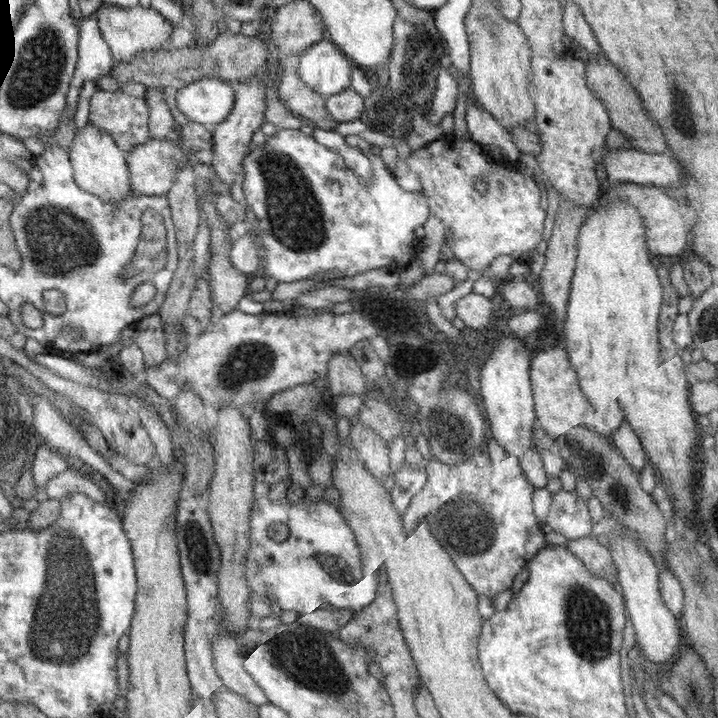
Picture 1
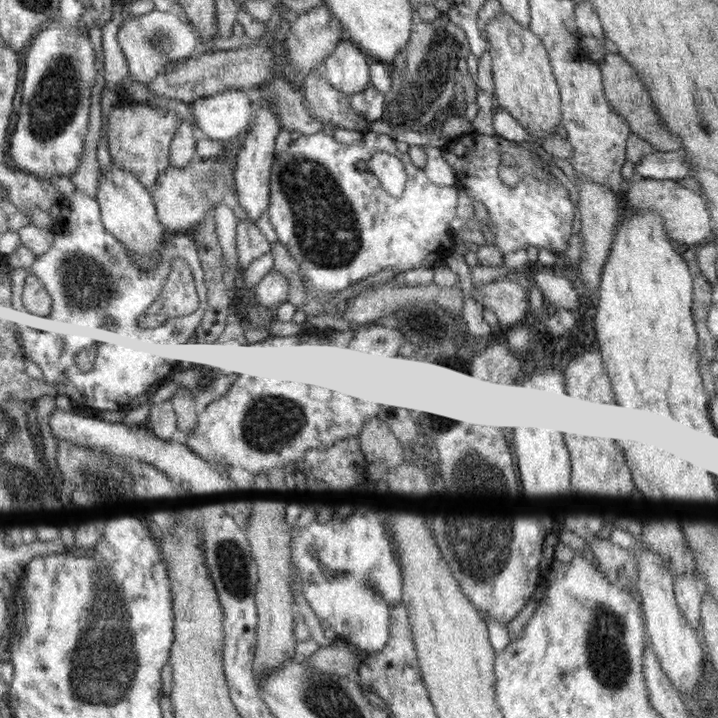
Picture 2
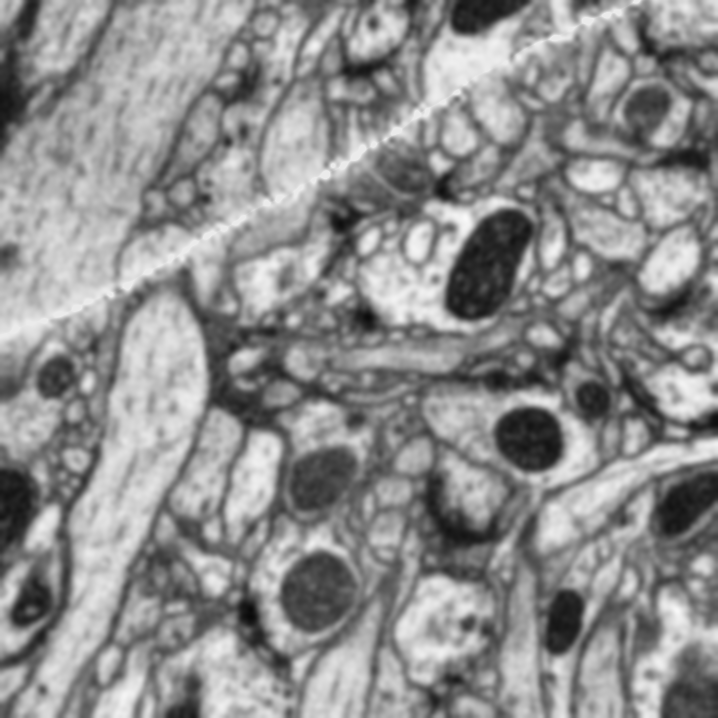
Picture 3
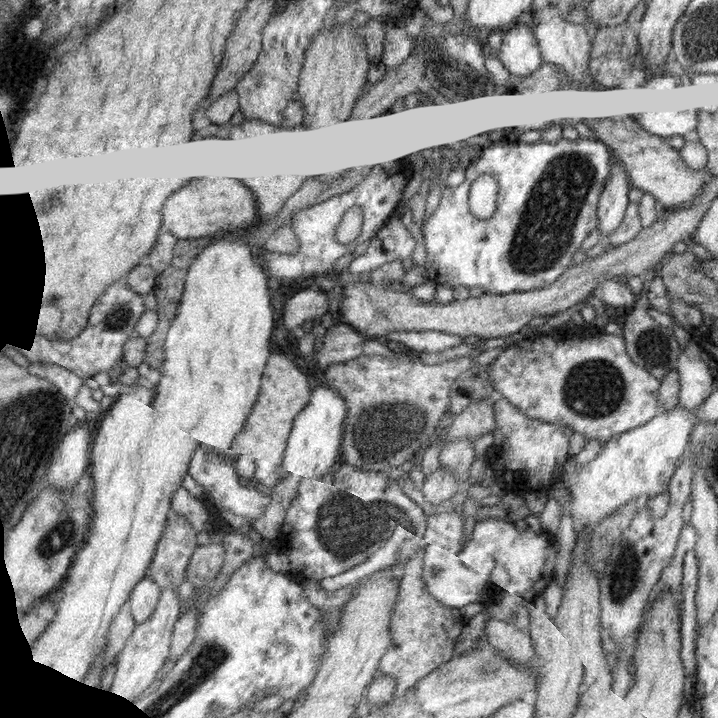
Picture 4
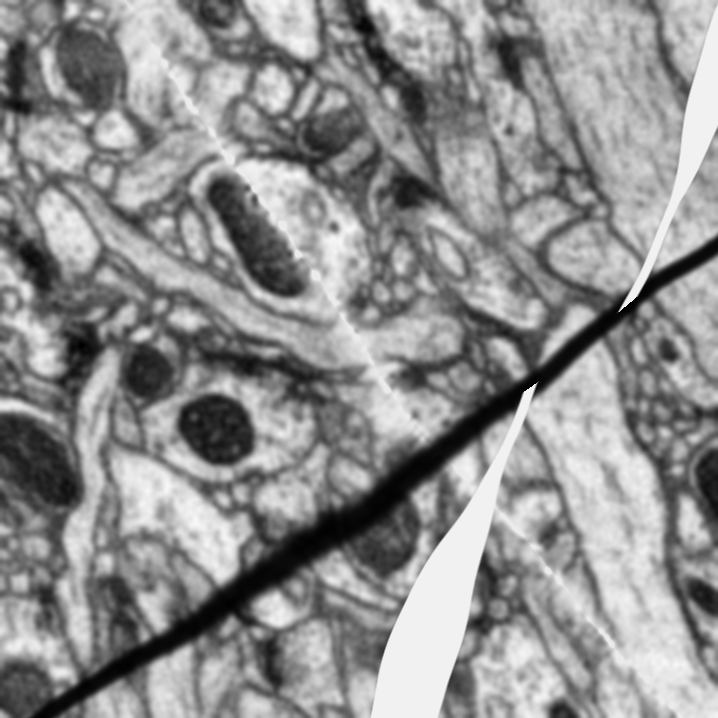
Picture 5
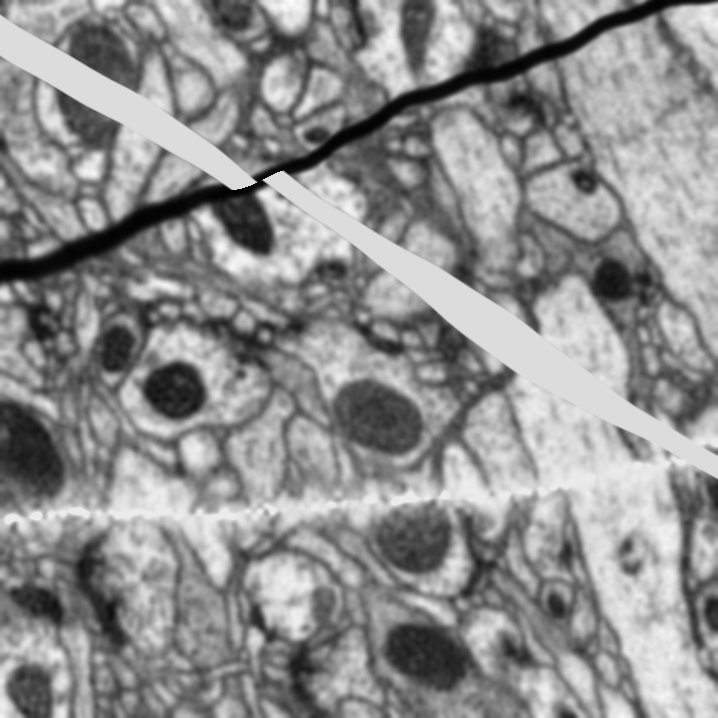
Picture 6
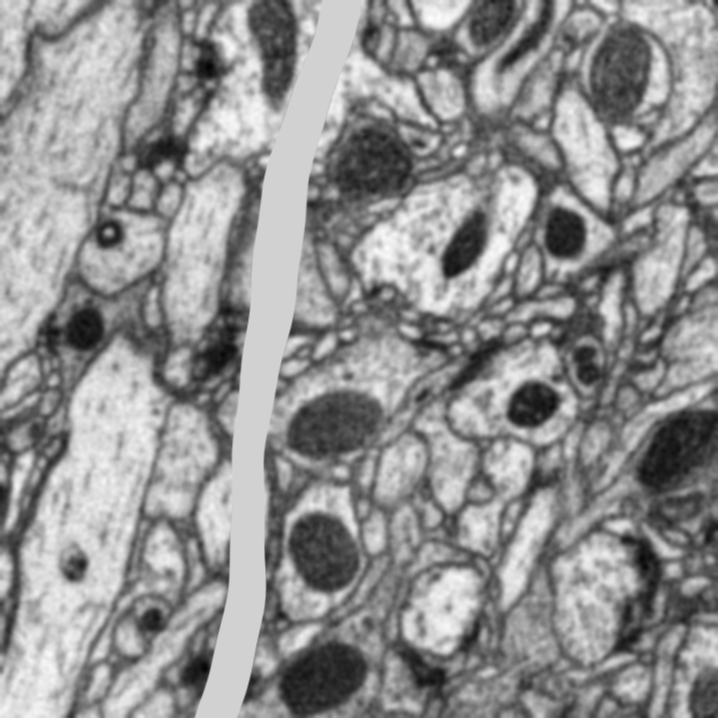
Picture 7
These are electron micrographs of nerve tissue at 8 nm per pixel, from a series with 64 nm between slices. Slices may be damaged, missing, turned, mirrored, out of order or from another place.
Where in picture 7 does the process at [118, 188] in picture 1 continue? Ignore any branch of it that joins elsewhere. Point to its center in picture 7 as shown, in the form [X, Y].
[654, 274]

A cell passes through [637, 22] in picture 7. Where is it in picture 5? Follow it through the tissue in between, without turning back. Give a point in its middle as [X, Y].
[47, 136]

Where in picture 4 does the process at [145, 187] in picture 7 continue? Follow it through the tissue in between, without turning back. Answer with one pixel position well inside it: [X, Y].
[270, 184]

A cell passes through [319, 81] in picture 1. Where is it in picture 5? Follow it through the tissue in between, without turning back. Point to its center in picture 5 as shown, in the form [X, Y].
[274, 88]

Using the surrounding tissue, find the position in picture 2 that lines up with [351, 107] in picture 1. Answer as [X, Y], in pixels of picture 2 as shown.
[375, 105]

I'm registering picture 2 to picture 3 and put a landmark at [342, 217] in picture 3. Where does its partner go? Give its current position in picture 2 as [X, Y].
[466, 152]

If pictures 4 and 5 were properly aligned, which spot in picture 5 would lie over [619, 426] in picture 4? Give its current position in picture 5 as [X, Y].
[190, 467]

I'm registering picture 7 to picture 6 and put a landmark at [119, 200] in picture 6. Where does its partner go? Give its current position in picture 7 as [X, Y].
[596, 170]

